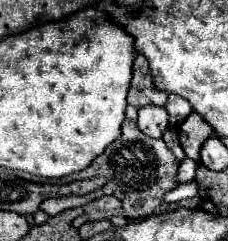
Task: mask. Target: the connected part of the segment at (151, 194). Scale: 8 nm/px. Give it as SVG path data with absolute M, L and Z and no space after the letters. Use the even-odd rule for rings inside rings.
M131 119L123 121L121 137L115 139L111 147L107 147L105 153L89 165L91 177L101 175L109 179L103 187L109 187L109 195L117 197L123 203L123 215L129 219L143 219L159 211L163 203L163 195L179 185L177 169L179 169L179 161L165 145L165 141L147 137L143 131L139 131L137 123ZM135 201L143 201L145 205L141 209L135 209L133 207Z

